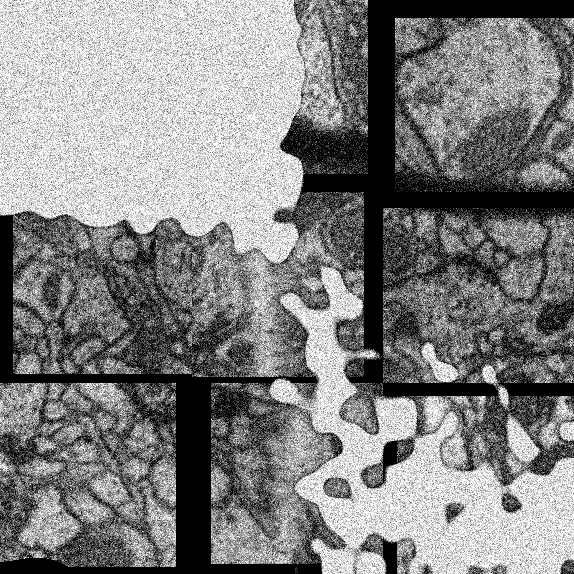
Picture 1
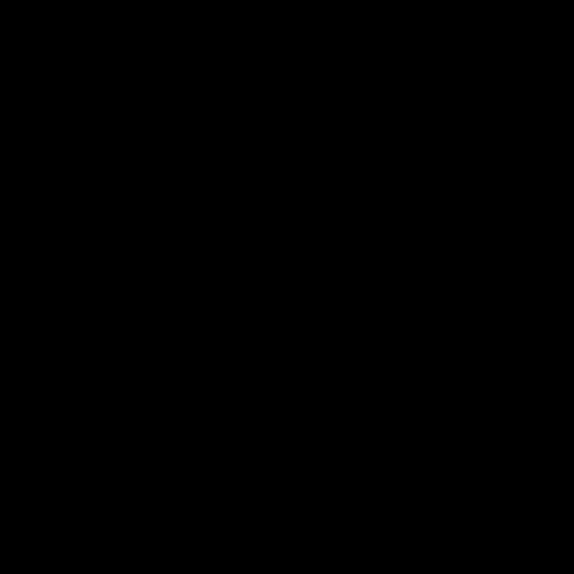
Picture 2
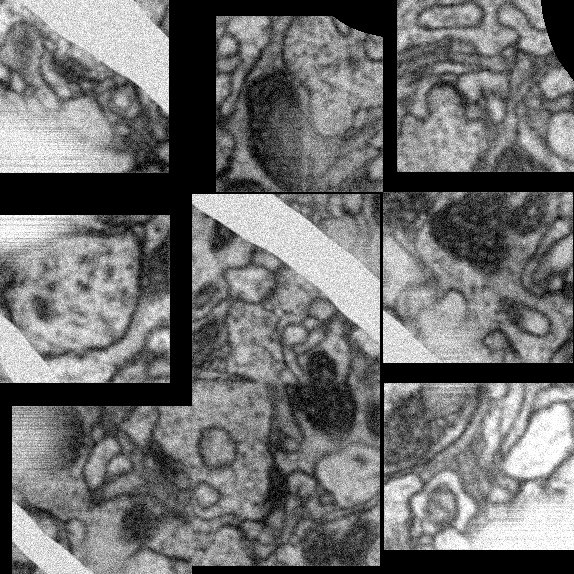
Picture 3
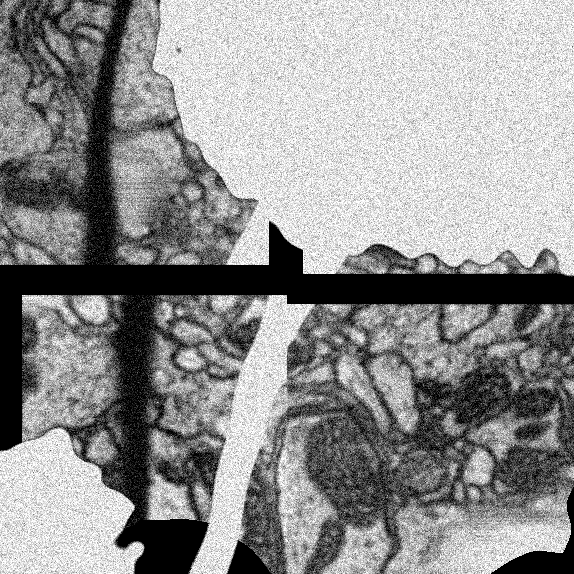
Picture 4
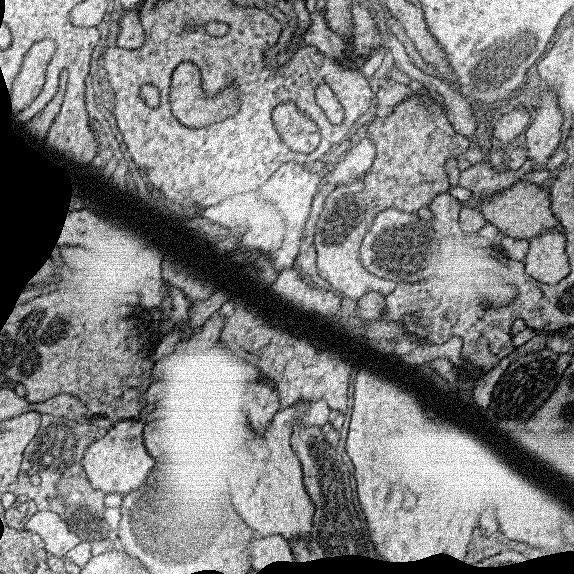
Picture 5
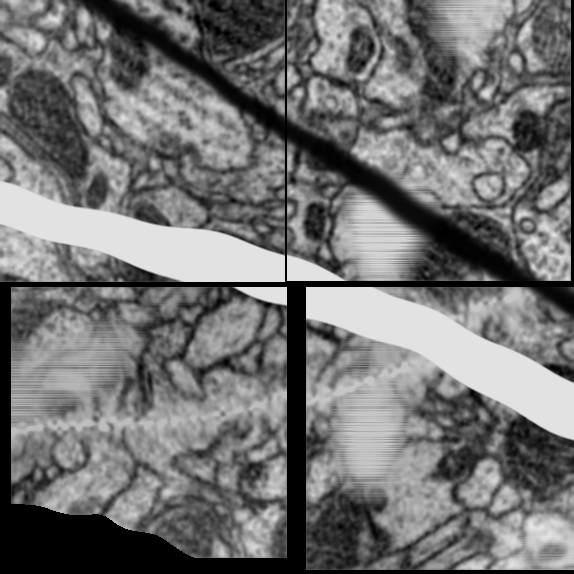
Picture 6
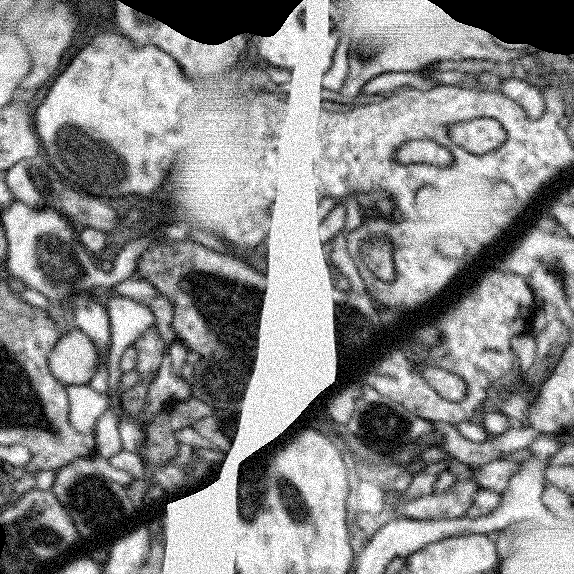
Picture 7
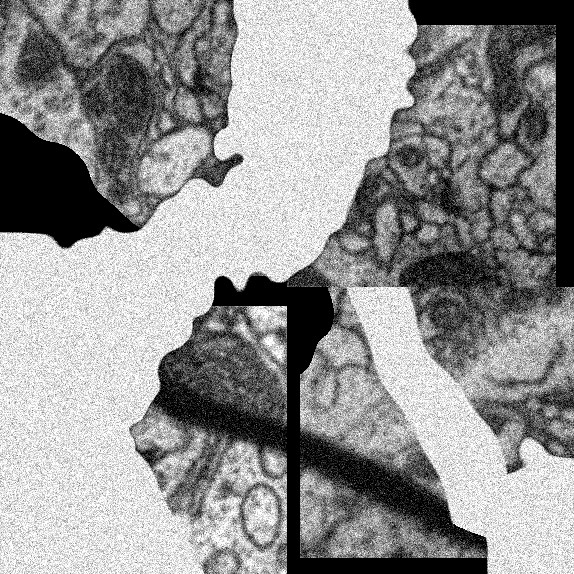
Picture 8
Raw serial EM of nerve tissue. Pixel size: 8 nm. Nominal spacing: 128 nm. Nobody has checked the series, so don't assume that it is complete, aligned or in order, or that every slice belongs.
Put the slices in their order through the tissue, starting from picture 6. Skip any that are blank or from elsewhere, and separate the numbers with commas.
6, 8, 3, 4, 5, 1, 7

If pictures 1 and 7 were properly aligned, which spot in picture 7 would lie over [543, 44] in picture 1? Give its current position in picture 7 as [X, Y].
[60, 85]

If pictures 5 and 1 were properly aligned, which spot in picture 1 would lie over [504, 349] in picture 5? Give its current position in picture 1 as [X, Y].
[476, 364]

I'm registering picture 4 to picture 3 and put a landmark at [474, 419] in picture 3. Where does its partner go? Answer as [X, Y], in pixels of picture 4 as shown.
[345, 434]

